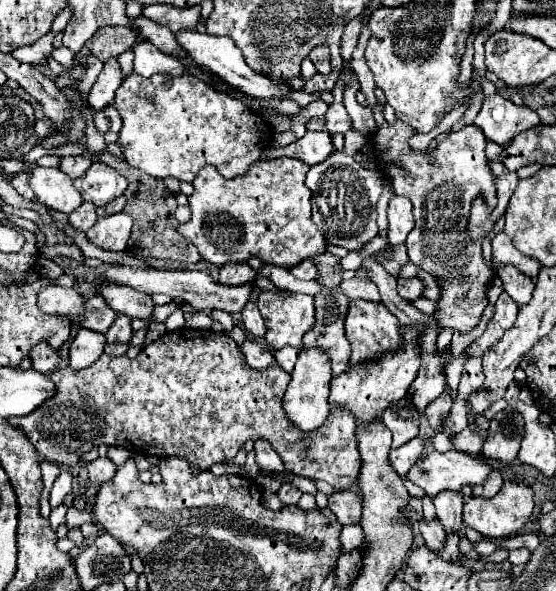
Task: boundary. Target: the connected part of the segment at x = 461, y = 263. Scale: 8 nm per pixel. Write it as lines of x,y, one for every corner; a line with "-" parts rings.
401,120
395,124
383,122
369,142
377,152
377,170
391,180
395,194
407,196
413,202
415,228
407,236
405,244
409,262
429,272
441,288
437,310
433,314
437,326
451,328
455,332
469,332
479,324
483,310
489,304
485,292
495,278
495,272
483,260
481,242
467,236
471,202
483,198
489,208
495,208
497,200
495,176
485,156
487,138
477,126
465,126
437,142
437,146
427,154
409,148
407,138
413,134
415,130

